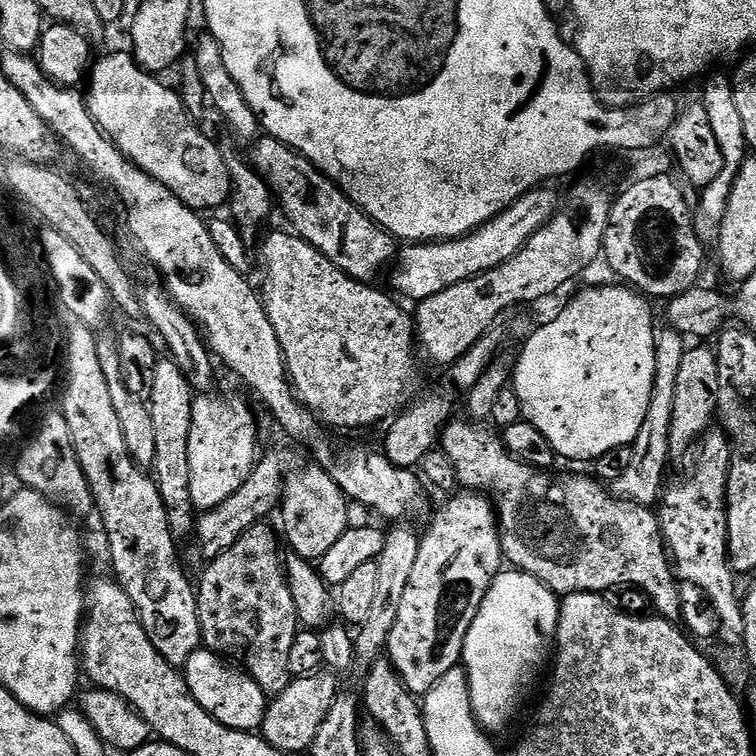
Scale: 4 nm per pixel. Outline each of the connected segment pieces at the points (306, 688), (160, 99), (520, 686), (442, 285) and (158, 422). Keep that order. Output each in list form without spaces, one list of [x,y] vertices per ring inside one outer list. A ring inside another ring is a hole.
[[[328,670],[315,672],[312,676],[298,676],[286,686],[286,690],[282,690],[282,694],[271,697],[262,727],[264,740],[285,754],[307,753],[314,738],[318,738],[318,726],[326,722],[326,714],[330,714],[336,701],[338,687],[335,679],[337,677]]]
[[[126,51],[112,52],[97,59],[90,68],[87,81],[86,99],[88,113],[98,122],[98,126],[122,150],[128,160],[133,160],[142,171],[150,174],[162,186],[166,186],[188,208],[220,208],[229,203],[232,191],[232,179],[228,177],[228,160],[220,153],[220,148],[195,124],[193,113],[184,104],[184,97],[175,87],[167,88],[162,79],[153,73],[144,71]]]
[[[502,570],[494,578],[490,590],[486,590],[486,598],[482,598],[482,606],[466,634],[462,657],[462,667],[468,675],[474,718],[485,732],[497,734],[519,714],[528,691],[535,686],[536,679],[544,668],[544,663],[547,660],[549,663],[560,621],[560,605],[557,593],[538,582],[538,578],[519,570]]]
[[[552,186],[531,188],[522,198],[518,198],[502,214],[490,218],[481,228],[470,234],[459,236],[453,240],[434,240],[431,242],[412,242],[401,247],[398,252],[398,263],[391,269],[392,284],[412,302],[419,302],[446,290],[450,286],[458,286],[458,282],[466,282],[478,274],[486,274],[486,270],[494,270],[502,266],[502,262],[510,262],[542,226],[552,221],[561,207],[561,197],[556,197]]]
[[[160,358],[154,370],[152,393],[146,397],[150,418],[154,418],[154,462],[151,475],[160,488],[172,534],[177,538],[191,537],[194,532],[194,509],[190,498],[190,422],[194,391],[191,382],[171,358]]]

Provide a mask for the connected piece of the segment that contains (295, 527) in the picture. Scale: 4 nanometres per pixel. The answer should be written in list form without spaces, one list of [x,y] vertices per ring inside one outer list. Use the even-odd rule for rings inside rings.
[[[319,466],[311,467],[301,472],[293,471],[285,479],[278,517],[284,523],[282,536],[287,547],[304,560],[319,562],[326,550],[330,550],[330,546],[334,546],[334,542],[338,542],[338,538],[342,538],[342,534],[350,527],[350,501],[329,472]]]

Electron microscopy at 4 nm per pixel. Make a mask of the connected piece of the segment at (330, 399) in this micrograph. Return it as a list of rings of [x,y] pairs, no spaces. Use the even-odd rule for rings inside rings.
[[[288,232],[265,235],[264,245],[262,240],[259,248],[264,259],[264,309],[270,318],[270,326],[274,326],[274,334],[278,334],[296,396],[328,426],[364,428],[382,420],[395,419],[421,391],[413,317],[409,313],[407,316],[386,293],[372,288],[376,286],[351,280],[318,249]]]

